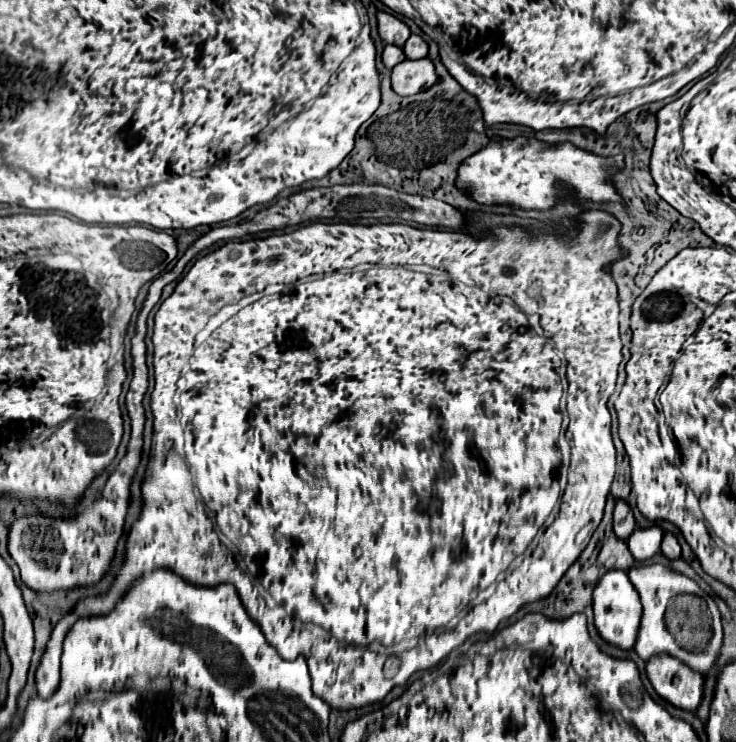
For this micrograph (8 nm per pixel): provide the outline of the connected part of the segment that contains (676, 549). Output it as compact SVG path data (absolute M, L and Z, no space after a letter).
M664 533L664 539L662 539L662 547L660 549L662 549L664 557L668 557L668 559L678 559L680 557L680 545L678 545L676 537L670 535L670 533Z

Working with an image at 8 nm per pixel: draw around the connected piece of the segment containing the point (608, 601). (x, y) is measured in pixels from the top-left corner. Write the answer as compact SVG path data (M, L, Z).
M612 571L600 577L600 581L594 585L592 609L594 625L600 637L620 649L632 649L636 641L636 627L640 625L640 597L636 597L636 589L632 589L632 583L624 571Z

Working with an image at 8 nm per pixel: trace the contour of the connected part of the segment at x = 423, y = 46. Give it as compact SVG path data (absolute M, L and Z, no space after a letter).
M410 35L402 49L406 59L424 59L428 55L428 43L420 35Z

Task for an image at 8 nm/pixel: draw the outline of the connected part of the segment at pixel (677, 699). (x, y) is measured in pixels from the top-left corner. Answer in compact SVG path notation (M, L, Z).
M654 655L646 661L646 677L654 691L674 707L696 711L702 701L702 675L672 655Z

